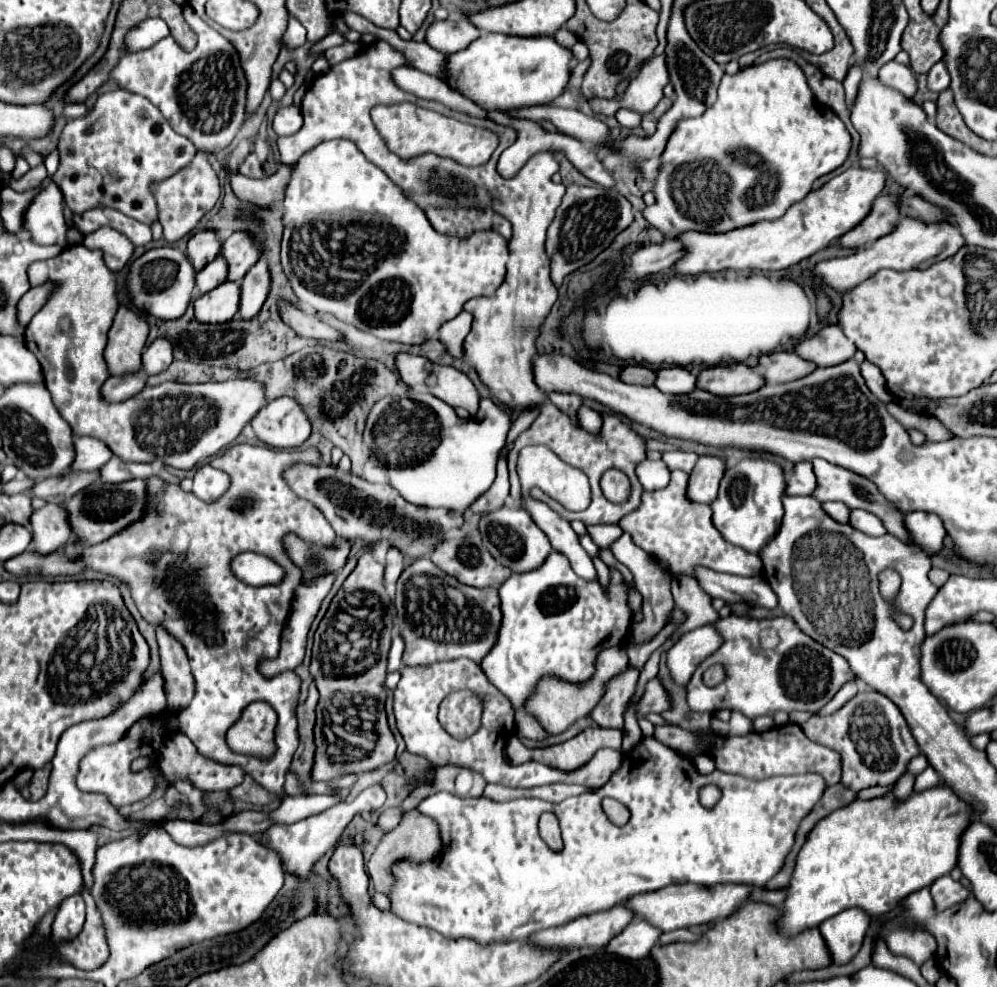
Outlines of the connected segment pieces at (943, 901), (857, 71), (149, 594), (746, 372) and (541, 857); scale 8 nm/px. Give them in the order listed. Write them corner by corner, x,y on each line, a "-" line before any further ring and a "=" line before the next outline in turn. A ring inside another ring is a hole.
942,876
930,886
930,893
934,898
934,906
938,912
964,902
970,896
970,890
960,882
954,882
950,876
=
852,64
850,70
848,70
848,74
846,74
846,78
844,78
846,102
848,102
850,108
852,108
852,102
854,102
854,96
856,96
856,92
858,92
858,84
860,84
862,76
864,76
864,74
862,74
862,68
860,68
858,64
=
234,444
224,454
218,454
212,458
212,466
224,470
230,474
232,484
228,492
214,504
206,504
198,500
194,494
182,494
180,486
166,486
158,476
148,478
150,488
150,502
146,508
146,516
142,522
132,524
130,528
122,530
120,534
112,536
110,540
88,546
82,550
82,562
86,568
104,572
110,576
120,578
132,592
132,598
142,612
142,616
154,624
154,626
166,626
172,636
176,636
190,658
192,674
196,680
196,696
190,702
188,708
184,708
178,718
182,724
182,732
194,740
194,746
198,752
206,754
210,760
218,760
220,764
238,764
244,768
246,774
250,774
258,784
262,784
266,790
274,794
282,794
284,776
290,768
292,756
298,748
298,732
296,732
296,706
298,706
298,694
300,694
300,678
294,672
282,672
278,676
266,678
260,674
258,666
264,658
276,658
280,650
280,632
284,626
284,620
290,612
294,588
300,584
300,568
292,564
292,560
286,556
280,540
290,530
302,536
308,542
332,546
336,540
336,532
326,522
324,514
314,508
310,502
298,498
290,486
282,480
282,468
288,468
288,464
294,462
306,462
306,464
320,464
320,454
314,448
308,450
272,450
264,446
248,446
248,444
-
240,552
256,552
262,556
272,558
276,564
282,566
284,578
280,584
268,584
268,586
248,586
240,582
232,570
228,568
230,560
-
256,702
268,702
276,714
276,752
272,758
258,758
248,754
238,754
226,744
226,732
228,728
240,718
242,710
=
746,364
704,368
698,376
698,388
714,392
716,396
748,394
764,386
762,374
=
642,738
640,744
634,748
634,752
630,756
624,756
622,768
608,780
608,784
604,784
602,788
598,788
592,794
582,794
582,796
574,796
574,798
566,798
560,804
550,804
538,798
520,798
520,800
510,800
510,802
494,802
488,798
458,798
450,792
438,792
434,796
428,796
418,810
424,816
430,816
432,820
436,820
440,824
440,838
446,850
446,854
436,856
430,862
422,862
422,864
414,864
414,862
398,862
392,868
392,874
396,878
396,884
390,892
390,902
392,902
392,912
396,916
400,916
406,922
418,924
418,926
426,926
432,928
444,936
450,938
472,938
478,940
478,944
490,944
490,942
502,942
502,940
528,940
534,932
544,930
544,928
554,928
554,926
562,926
564,922
576,920
578,916
586,916
590,912
598,912
598,910
606,910
618,904
624,904
626,900
630,900
636,894
646,894
646,892
656,892
660,888
666,888
670,884
700,884
700,886
714,886
714,884
722,884
722,882
734,882
734,884
754,884
754,886
764,886
772,876
776,876
780,872
780,868
784,866
784,860
788,856
788,852
794,846
794,836
796,830
800,826
800,822
812,812
812,808
816,806
816,802
822,798
824,790
826,790
826,782
820,774
802,774
802,776
778,776
778,778
766,778
766,780
748,780
744,776
736,776
736,774
726,774
726,772
718,772
714,770
712,774
698,774
692,760
686,756
680,756
678,752
674,752
672,748
666,748
664,744
658,744
658,740
652,738
-
714,784
720,788
722,796
718,800
718,804
710,810
704,808
700,804
700,788
-
604,798
616,798
630,810
630,820
626,826
614,826
604,810
602,810
602,800
-
542,812
552,812
556,814
559,820
562,840
564,840
564,850
562,852
552,852
546,842
538,836
538,818

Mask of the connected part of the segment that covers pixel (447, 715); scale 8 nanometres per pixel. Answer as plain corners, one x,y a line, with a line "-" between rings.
470,690
456,691
440,704
438,720
454,738
466,738
480,728
482,698

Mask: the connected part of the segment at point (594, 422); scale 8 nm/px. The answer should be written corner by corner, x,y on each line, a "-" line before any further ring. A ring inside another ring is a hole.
582,404
578,408
578,424
582,428
586,428
588,432
598,432
598,428
600,428
600,414

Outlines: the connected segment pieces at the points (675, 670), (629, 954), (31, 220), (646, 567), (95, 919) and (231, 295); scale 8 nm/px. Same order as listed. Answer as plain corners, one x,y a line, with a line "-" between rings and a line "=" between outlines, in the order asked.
702,626
682,634
682,638
668,652
668,668
676,684
688,684
690,676
706,656
722,646
722,634
712,626
=
634,920
630,928
626,928
620,936
616,936
608,946
606,952
628,958
628,960
642,960
648,958
652,948
658,944
662,930
648,924
646,920
=
50,182
42,188
24,210
24,228
36,244
66,246
66,222
64,222
64,200
58,186
=
624,532
618,540
614,540
614,544
610,546
612,554
616,556
618,562
622,562
626,568
630,568
632,576
634,576
634,584
638,588
638,592
642,594
644,598
644,604
642,604
642,610
644,610
644,620
634,624
632,630
630,630
630,640
636,642
636,644
642,644
642,642
648,642
648,638
652,640
664,626
666,626
666,618
668,618
668,612
674,608
674,600
672,600
672,594
670,594
670,574
660,570
658,564
642,550
638,548
630,534
=
84,892
84,902
86,905
84,930
74,940
58,944
58,954
76,968
89,971
96,970
102,962
106,962
110,950
100,910
88,892
=
224,282
202,298
194,300
194,312
202,322
222,322
232,320
240,304
240,284

